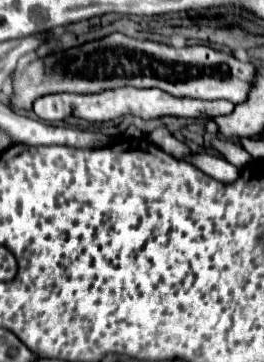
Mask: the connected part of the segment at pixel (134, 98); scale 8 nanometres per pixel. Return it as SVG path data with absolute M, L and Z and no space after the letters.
M119 87L103 93L93 95L75 95L75 93L55 93L55 95L43 95L33 103L33 111L43 121L61 121L65 117L79 117L87 121L111 121L121 115L139 115L143 119L163 117L163 115L177 115L177 117L203 117L211 119L217 115L229 115L233 113L231 101L205 101L205 99L191 99L191 97L173 97L159 89L131 89L131 87Z

